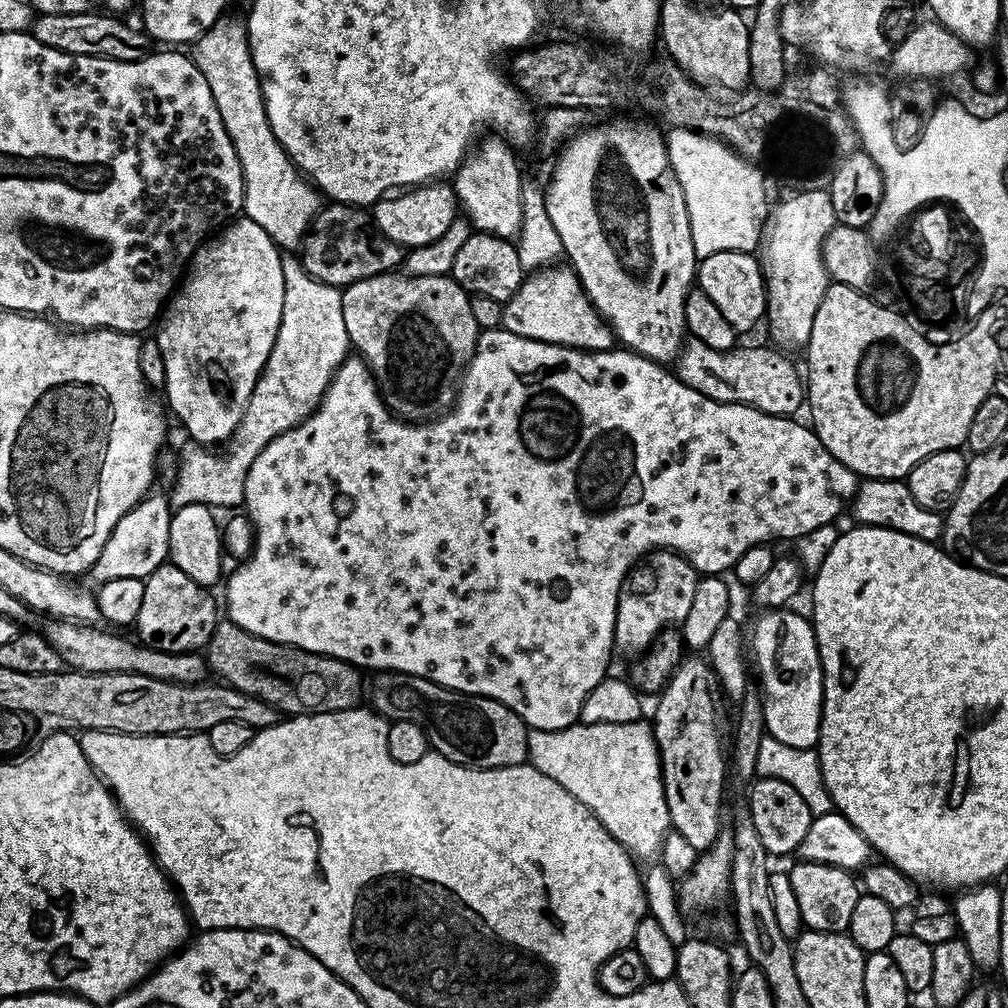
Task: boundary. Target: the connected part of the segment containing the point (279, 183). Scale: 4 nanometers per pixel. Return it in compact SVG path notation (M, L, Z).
M228 19L217 20L209 32L195 41L194 59L210 85L218 114L222 114L222 126L226 126L226 134L230 134L230 142L234 142L234 150L242 166L243 215L258 222L258 226L270 234L277 248L296 250L322 207L322 196L288 157L278 138L274 138L274 130L270 130L270 122L266 118L260 79L250 54L245 21Z

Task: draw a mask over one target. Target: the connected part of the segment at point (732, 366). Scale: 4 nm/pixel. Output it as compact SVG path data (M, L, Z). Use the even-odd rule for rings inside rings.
M688 338L674 371L683 384L706 394L706 398L714 398L719 404L749 404L772 416L795 415L806 400L803 377L785 353L767 347L737 346L714 350L714 346L706 346L706 342Z

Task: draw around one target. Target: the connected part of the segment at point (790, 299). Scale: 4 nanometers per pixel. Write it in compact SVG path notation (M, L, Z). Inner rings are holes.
M806 189L793 191L789 200L784 200L772 213L767 213L764 228L764 256L762 267L768 290L768 306L766 309L766 325L772 335L771 343L781 349L807 349L810 330L814 330L814 314L818 314L818 306L822 306L822 298L826 294L830 277L824 265L824 240L830 230L836 227L834 202L830 202L830 194L825 189Z

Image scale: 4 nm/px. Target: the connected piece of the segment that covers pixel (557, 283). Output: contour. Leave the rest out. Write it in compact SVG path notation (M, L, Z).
M570 266L540 267L520 283L520 289L503 301L501 325L522 338L541 340L580 348L583 352L606 352L613 347L612 328L600 317L600 311L584 293L584 287Z

